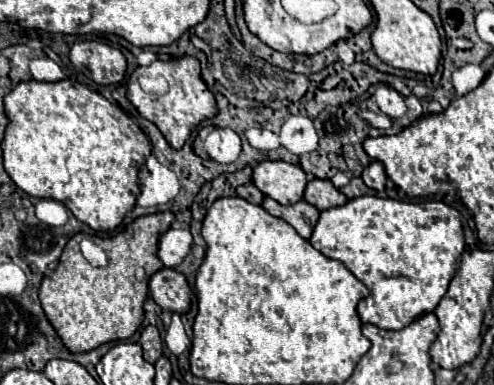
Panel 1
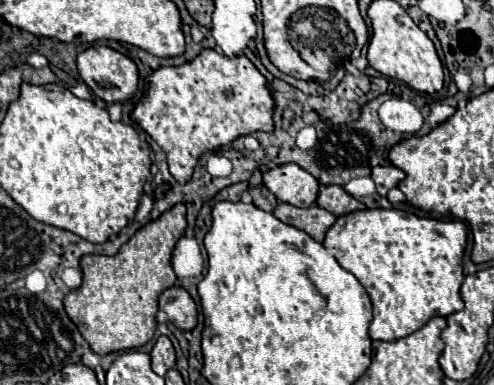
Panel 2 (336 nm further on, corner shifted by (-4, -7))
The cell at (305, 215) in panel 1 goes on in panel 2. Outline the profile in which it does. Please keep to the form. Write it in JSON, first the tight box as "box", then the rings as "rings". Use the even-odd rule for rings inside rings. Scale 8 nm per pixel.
{"box":[274,204,336,242],"rings":[[[278,204],[274,208],[274,216],[286,224],[292,224],[306,234],[310,234],[316,242],[322,242],[328,228],[336,222],[336,216],[320,206],[310,208],[298,208],[292,204]]]}

